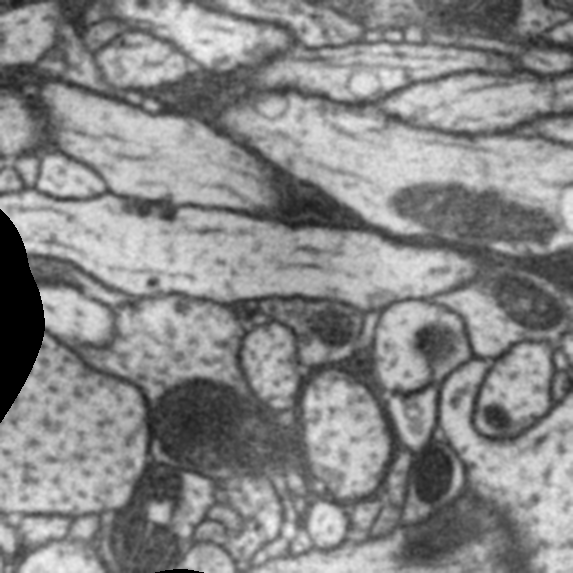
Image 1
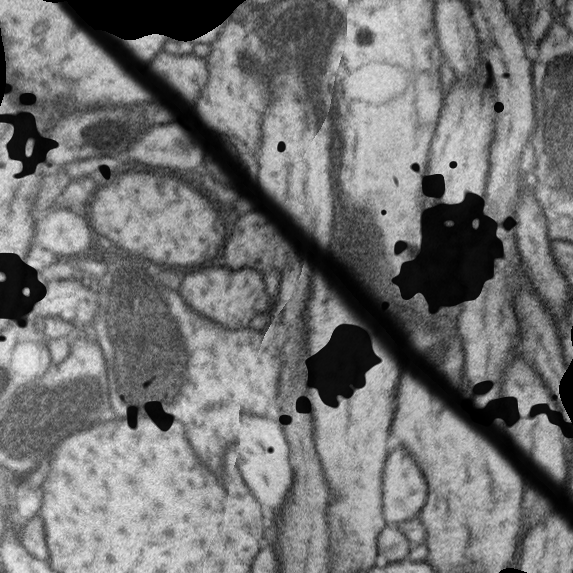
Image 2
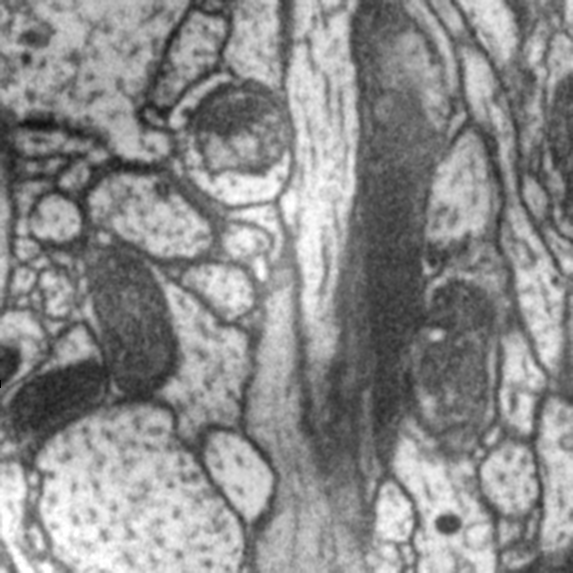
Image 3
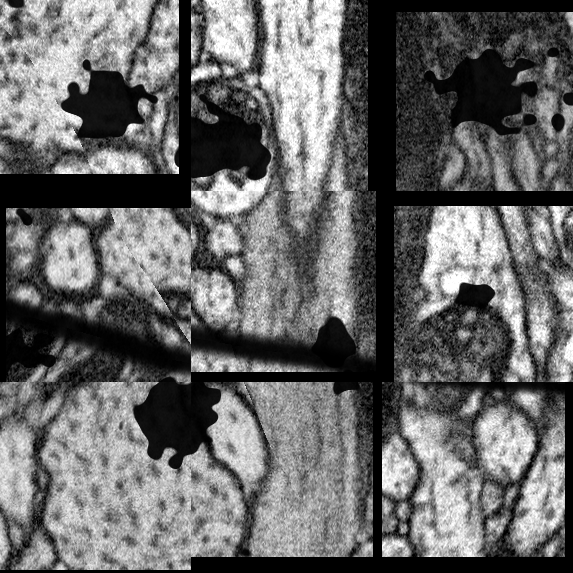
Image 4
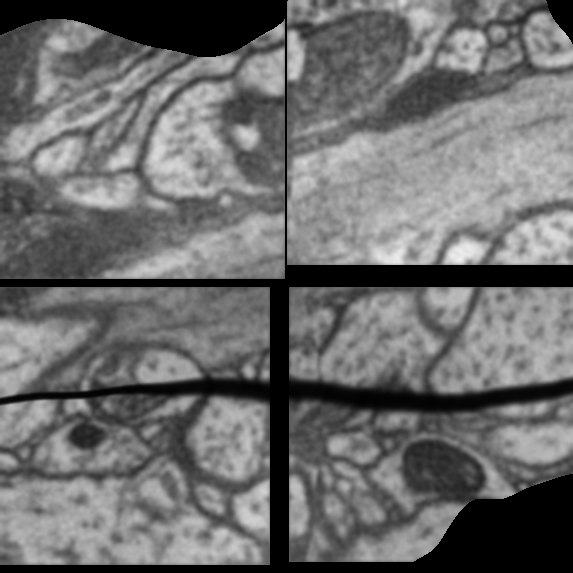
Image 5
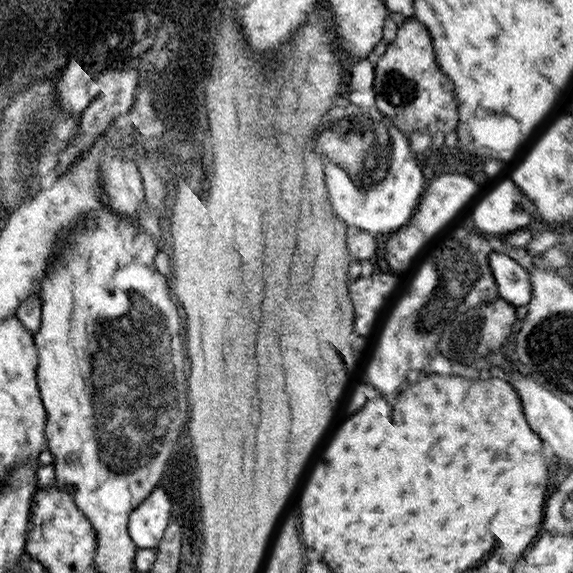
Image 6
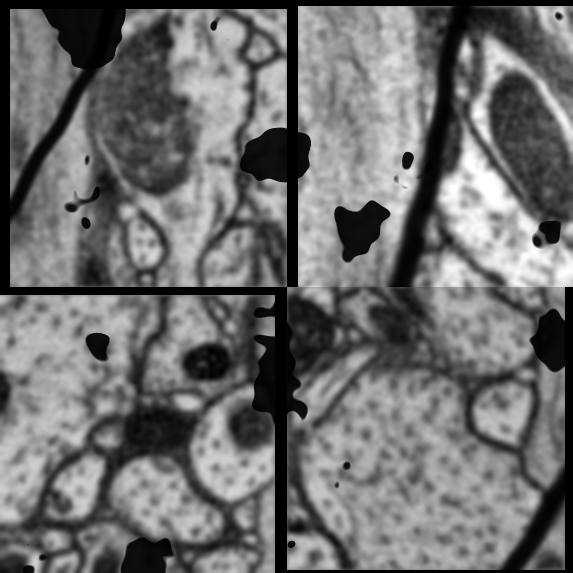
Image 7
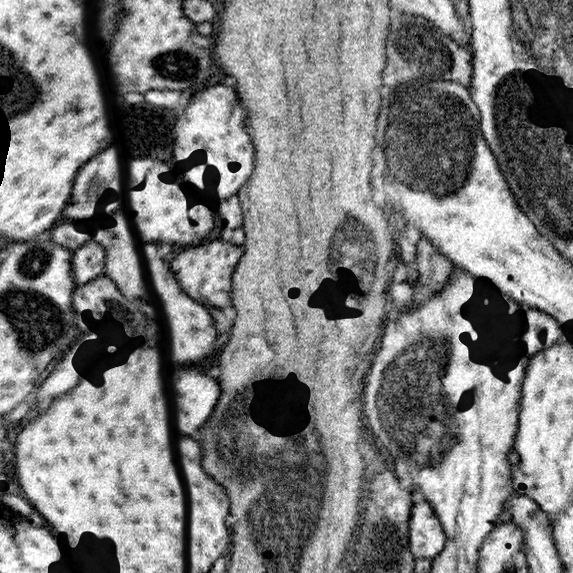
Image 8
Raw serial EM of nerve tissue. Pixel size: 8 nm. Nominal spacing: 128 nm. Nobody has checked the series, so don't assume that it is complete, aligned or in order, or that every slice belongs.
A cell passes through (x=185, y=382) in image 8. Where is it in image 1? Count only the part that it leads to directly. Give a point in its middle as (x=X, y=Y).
(x=62, y=308)

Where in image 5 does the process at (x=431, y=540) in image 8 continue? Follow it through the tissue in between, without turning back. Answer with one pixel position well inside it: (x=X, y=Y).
(x=464, y=51)

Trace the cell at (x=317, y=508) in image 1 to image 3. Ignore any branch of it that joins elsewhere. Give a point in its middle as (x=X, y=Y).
(x=56, y=220)

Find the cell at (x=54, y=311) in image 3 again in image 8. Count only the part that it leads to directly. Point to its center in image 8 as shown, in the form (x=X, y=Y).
(x=88, y=263)

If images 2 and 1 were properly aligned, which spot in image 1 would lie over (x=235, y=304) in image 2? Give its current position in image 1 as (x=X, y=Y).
(x=269, y=346)

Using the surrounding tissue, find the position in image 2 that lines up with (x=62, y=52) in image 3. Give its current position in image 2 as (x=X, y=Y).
(x=76, y=50)

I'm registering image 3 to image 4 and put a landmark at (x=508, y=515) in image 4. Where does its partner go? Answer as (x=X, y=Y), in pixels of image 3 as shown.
(x=518, y=570)

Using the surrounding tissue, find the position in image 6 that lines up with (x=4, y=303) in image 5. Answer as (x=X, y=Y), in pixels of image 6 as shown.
(x=218, y=56)

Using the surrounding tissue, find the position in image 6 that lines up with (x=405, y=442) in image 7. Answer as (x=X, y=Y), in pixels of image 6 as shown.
(x=451, y=442)

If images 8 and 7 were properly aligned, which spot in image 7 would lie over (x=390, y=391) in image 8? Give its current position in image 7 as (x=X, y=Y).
(x=116, y=106)

